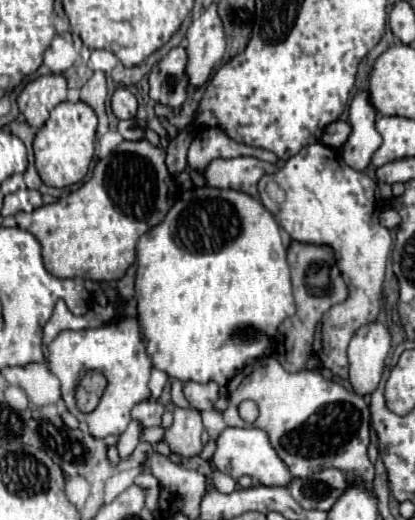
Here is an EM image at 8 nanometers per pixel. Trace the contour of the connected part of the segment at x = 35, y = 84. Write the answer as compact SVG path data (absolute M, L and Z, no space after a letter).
M41 75L17 95L19 111L25 115L27 123L41 127L49 111L67 99L67 81L63 75Z

